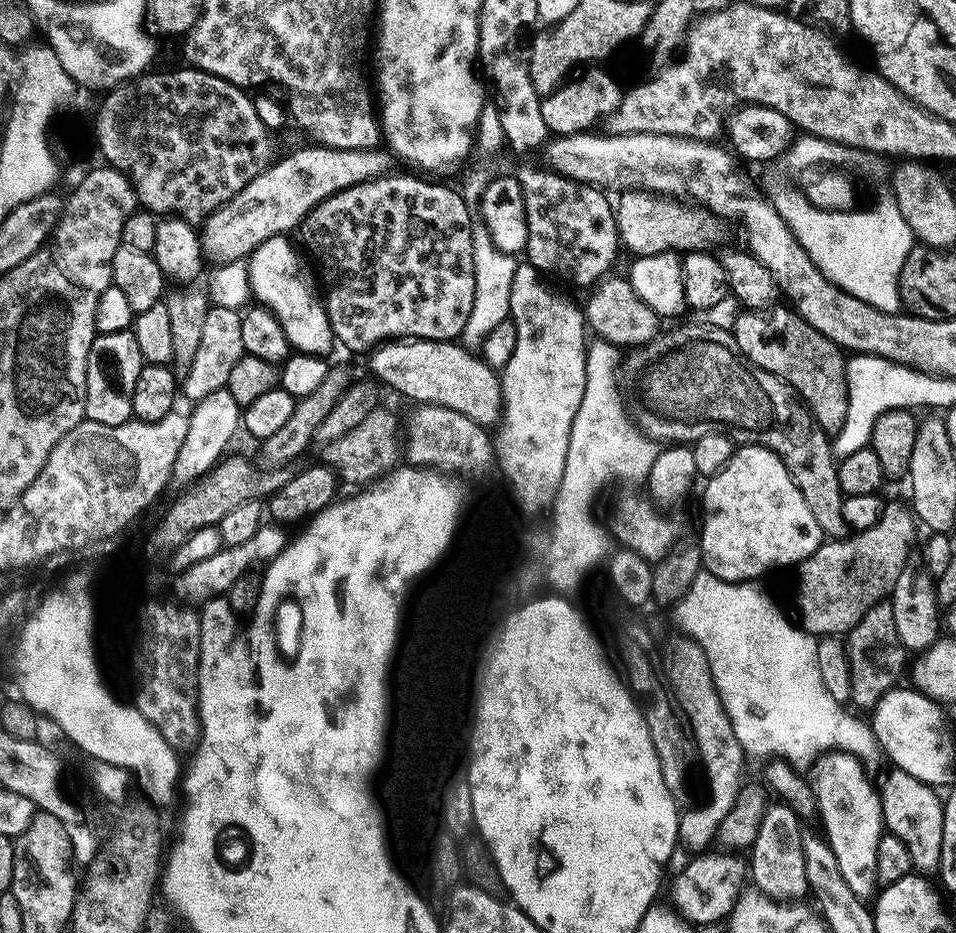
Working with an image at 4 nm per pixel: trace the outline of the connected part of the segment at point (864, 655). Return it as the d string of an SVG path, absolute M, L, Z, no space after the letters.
M881 602L873 605L864 617L847 633L851 699L860 704L871 705L877 697L897 683L896 675L904 664L906 649L898 638L898 626L894 626L894 610L891 603Z

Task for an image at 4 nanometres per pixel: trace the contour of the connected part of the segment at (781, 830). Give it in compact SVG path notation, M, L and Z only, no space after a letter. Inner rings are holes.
M781 802L773 803L758 820L756 837L750 847L750 880L772 900L796 902L809 895L804 861L804 836L802 831L800 832L800 826L802 820Z

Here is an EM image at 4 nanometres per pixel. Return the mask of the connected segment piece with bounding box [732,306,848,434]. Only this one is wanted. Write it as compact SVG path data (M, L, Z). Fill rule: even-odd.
M773 306L767 310L744 310L732 328L739 355L755 368L785 380L809 412L829 434L842 430L848 409L848 370L846 356L826 334L814 330L791 307Z

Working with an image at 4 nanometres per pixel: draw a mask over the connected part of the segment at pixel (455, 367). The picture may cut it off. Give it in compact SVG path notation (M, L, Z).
M396 338L385 342L371 353L372 372L382 384L389 384L396 392L410 396L426 404L441 404L444 408L458 410L466 414L475 424L481 426L495 425L501 417L500 379L497 369L493 368L475 351L469 350L460 342L451 340L417 340L415 338Z

